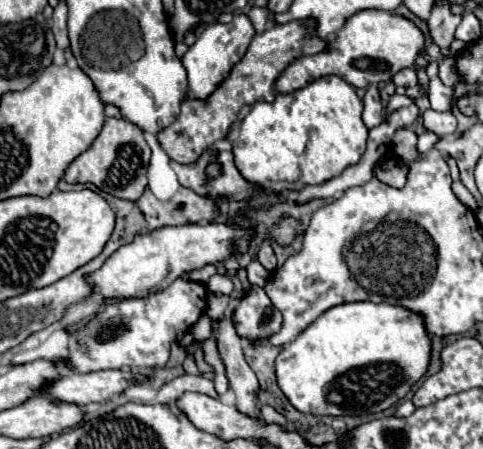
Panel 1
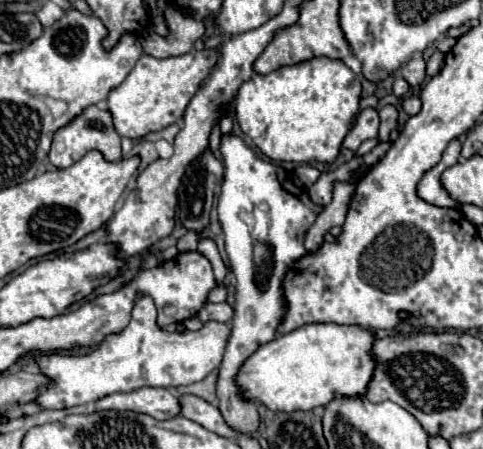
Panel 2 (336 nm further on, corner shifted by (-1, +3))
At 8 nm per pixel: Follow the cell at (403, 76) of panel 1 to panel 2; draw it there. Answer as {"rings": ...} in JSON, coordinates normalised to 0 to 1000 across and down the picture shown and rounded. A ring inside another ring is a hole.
{"rings":[[[857,120],[832,151],[828,151],[832,174],[849,187],[849,192],[865,192],[878,183],[882,174],[882,138],[874,129],[874,120]]]}

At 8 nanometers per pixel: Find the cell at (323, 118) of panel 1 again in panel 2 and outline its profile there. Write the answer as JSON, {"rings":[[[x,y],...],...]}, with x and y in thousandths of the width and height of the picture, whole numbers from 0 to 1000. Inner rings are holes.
{"rings":[[[654,125],[621,143],[584,147],[559,165],[522,165],[484,218],[484,254],[501,294],[567,361],[692,361],[712,303],[741,258],[745,200],[745,174],[708,134]]]}

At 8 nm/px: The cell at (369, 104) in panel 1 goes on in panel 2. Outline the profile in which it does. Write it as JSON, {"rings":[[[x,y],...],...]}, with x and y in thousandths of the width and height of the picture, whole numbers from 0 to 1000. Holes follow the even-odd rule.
{"rings":[[[758,241],[741,254],[729,290],[716,298],[708,325],[720,334],[741,334],[741,325],[762,312],[762,307],[778,307],[783,303],[783,249],[770,241]]]}

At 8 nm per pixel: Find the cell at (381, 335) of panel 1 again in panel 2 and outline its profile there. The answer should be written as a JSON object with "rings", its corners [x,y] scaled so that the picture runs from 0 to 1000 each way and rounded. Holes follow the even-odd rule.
{"rings":[[[634,722],[588,744],[584,753],[542,766],[526,788],[518,788],[493,824],[489,860],[505,891],[538,895],[567,918],[646,913],[654,904],[675,904],[692,882],[749,882],[749,873],[758,873],[758,855],[766,851],[766,829],[774,829],[774,793],[766,793],[770,762],[774,748],[762,731],[704,722]]]}

